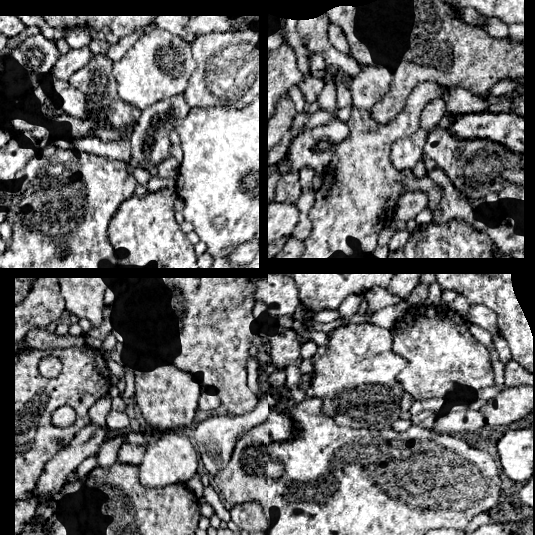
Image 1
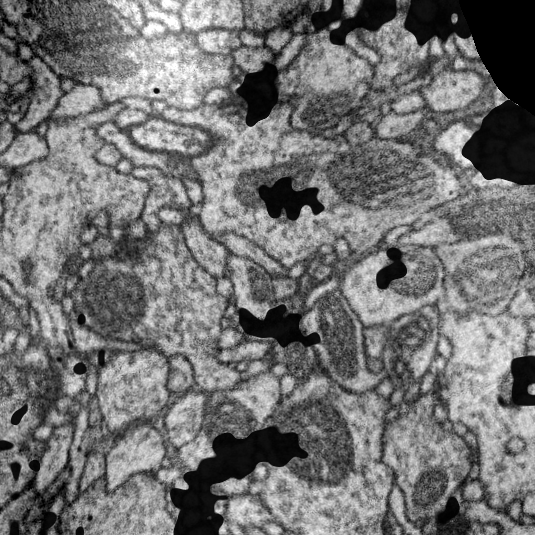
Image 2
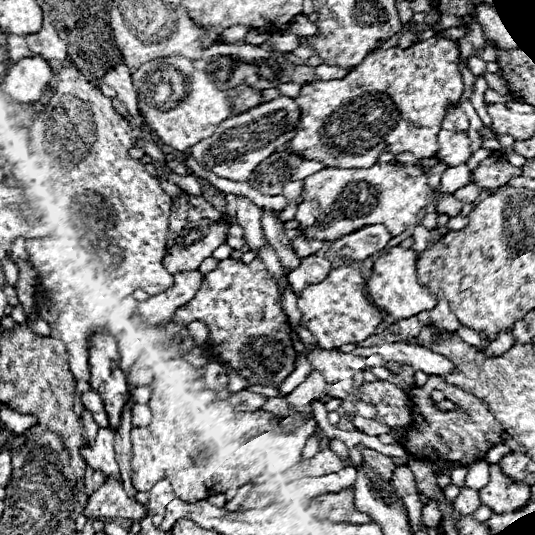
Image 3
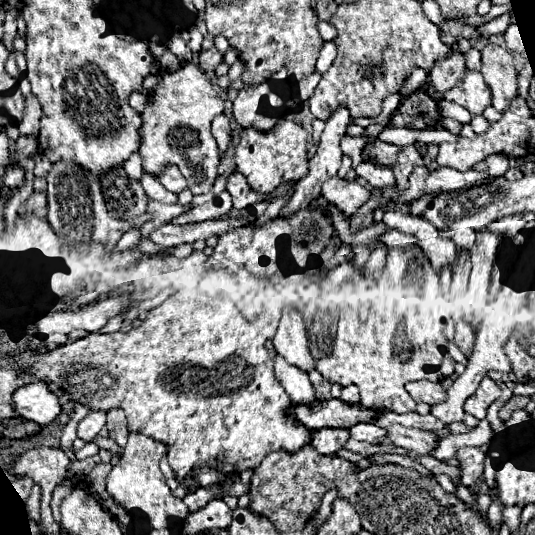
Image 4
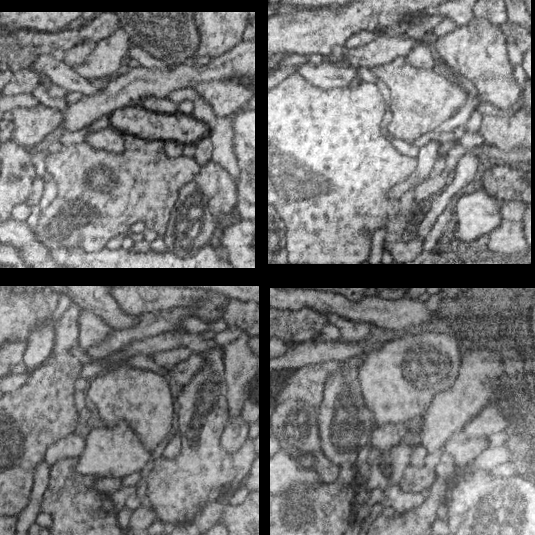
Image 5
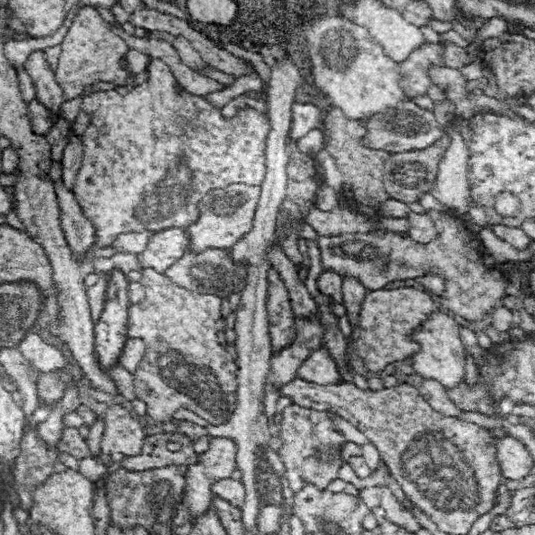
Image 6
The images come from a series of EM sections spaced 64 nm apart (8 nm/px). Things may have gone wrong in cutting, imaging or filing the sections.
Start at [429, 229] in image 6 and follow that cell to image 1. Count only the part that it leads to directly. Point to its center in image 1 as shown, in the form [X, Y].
[192, 313]

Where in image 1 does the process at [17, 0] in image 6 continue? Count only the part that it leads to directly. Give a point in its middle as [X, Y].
[448, 362]

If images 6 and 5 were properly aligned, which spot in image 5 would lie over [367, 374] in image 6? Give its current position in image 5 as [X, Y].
[87, 382]

